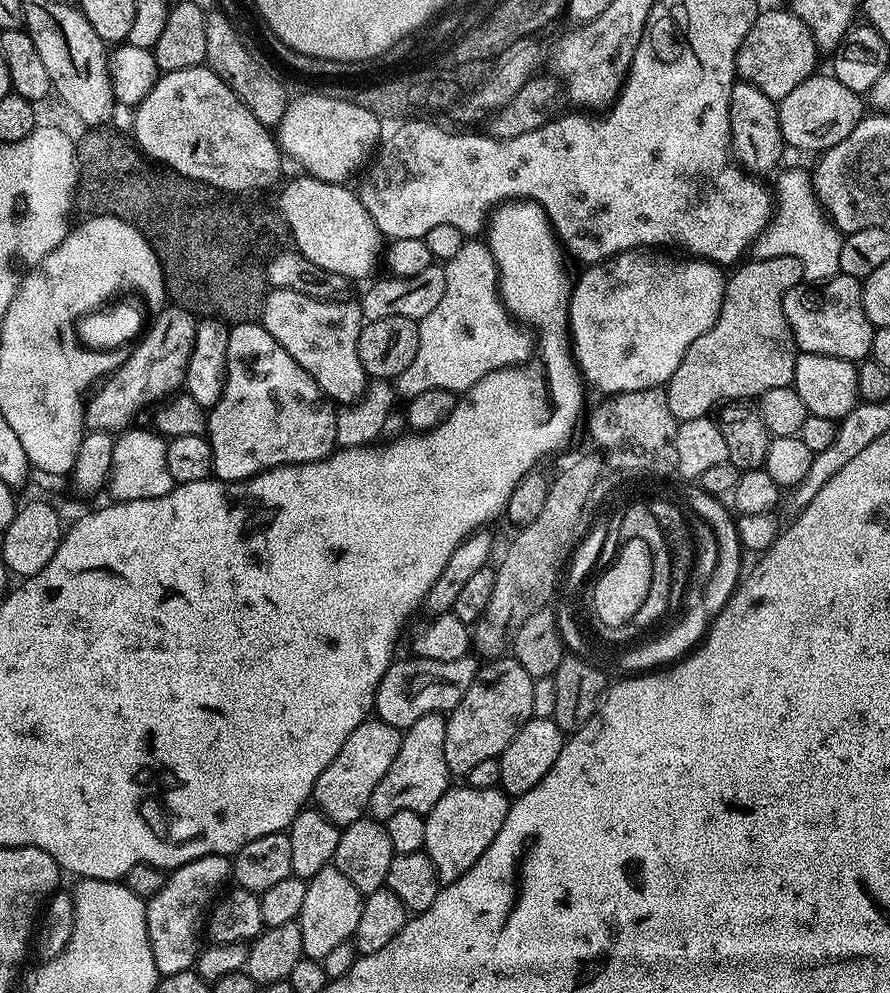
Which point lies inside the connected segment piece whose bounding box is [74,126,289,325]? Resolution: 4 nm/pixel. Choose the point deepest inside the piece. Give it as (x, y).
(213, 247)

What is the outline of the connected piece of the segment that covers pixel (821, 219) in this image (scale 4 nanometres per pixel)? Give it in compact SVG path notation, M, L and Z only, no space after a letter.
M792 168L780 176L774 188L774 211L756 236L750 248L755 259L793 256L804 263L804 278L808 282L831 280L840 272L838 258L842 255L842 234L826 219L820 199L812 188L812 177L800 168Z

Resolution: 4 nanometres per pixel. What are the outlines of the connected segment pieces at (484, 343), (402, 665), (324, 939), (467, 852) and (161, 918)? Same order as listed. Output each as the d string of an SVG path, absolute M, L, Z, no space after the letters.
M467 239L458 253L443 265L446 287L442 299L434 306L434 310L418 322L418 354L414 354L414 362L410 362L410 366L406 366L406 370L402 370L402 374L394 381L395 391L401 397L404 395L404 398L411 398L430 389L450 389L460 394L471 389L488 373L527 361L525 359L530 354L530 340L499 297L499 276L492 252L483 241L476 240L479 239Z
M469 654L462 658L453 658L450 662L423 658L397 659L388 665L386 674L376 691L375 715L382 722L403 730L414 726L418 718L431 712L441 714L453 712L458 702L462 702L466 690L470 690L470 686L478 679L478 664L476 668L474 656Z
M335 866L318 870L314 878L306 883L306 898L302 902L300 919L302 950L309 960L324 961L334 946L349 943L358 930L358 918L362 918L364 896L356 889L354 882Z
M467 786L449 787L447 792L434 802L434 806L424 816L426 822L426 842L424 851L434 862L441 885L454 882L486 854L490 842L502 830L502 822L506 822L509 797L500 788L478 790Z
M207 856L206 858L198 858L194 862L183 864L180 868L171 869L170 875L164 881L162 890L158 890L158 894L154 894L151 900L147 901L146 930L150 938L152 957L161 977L187 972L195 965L196 958L202 951L200 936L202 940L202 933L206 928L206 917L209 915L218 893L225 887L223 884L230 880L231 876L232 866L229 857Z

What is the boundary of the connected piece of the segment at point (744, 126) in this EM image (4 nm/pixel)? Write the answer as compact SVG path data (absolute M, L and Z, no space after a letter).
M743 82L733 83L728 103L728 122L730 135L730 152L741 164L743 171L768 172L780 160L780 151L785 151L786 145L780 129L780 113L777 101L771 100L762 90L752 84Z

